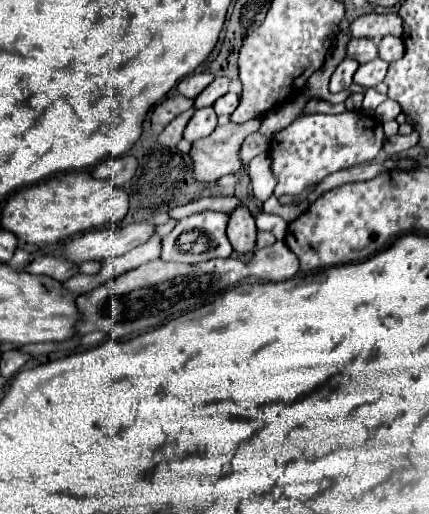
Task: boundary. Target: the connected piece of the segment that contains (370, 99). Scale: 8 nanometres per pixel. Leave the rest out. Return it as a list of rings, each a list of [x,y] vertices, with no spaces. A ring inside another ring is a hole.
[[[370,88],[370,90],[366,90],[366,96],[364,96],[364,104],[362,104],[362,108],[376,110],[384,100],[386,100],[386,94],[378,94],[374,88]]]

